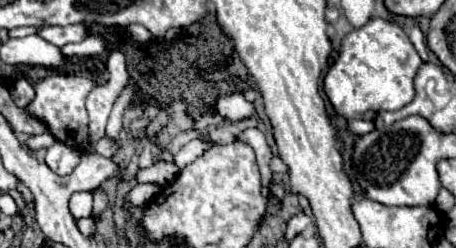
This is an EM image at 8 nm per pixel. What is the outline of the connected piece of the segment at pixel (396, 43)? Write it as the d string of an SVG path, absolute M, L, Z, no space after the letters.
M372 19L342 39L338 57L324 77L324 93L334 111L346 119L366 111L396 111L414 99L414 73L418 65L422 65L422 59L404 29L384 19Z

